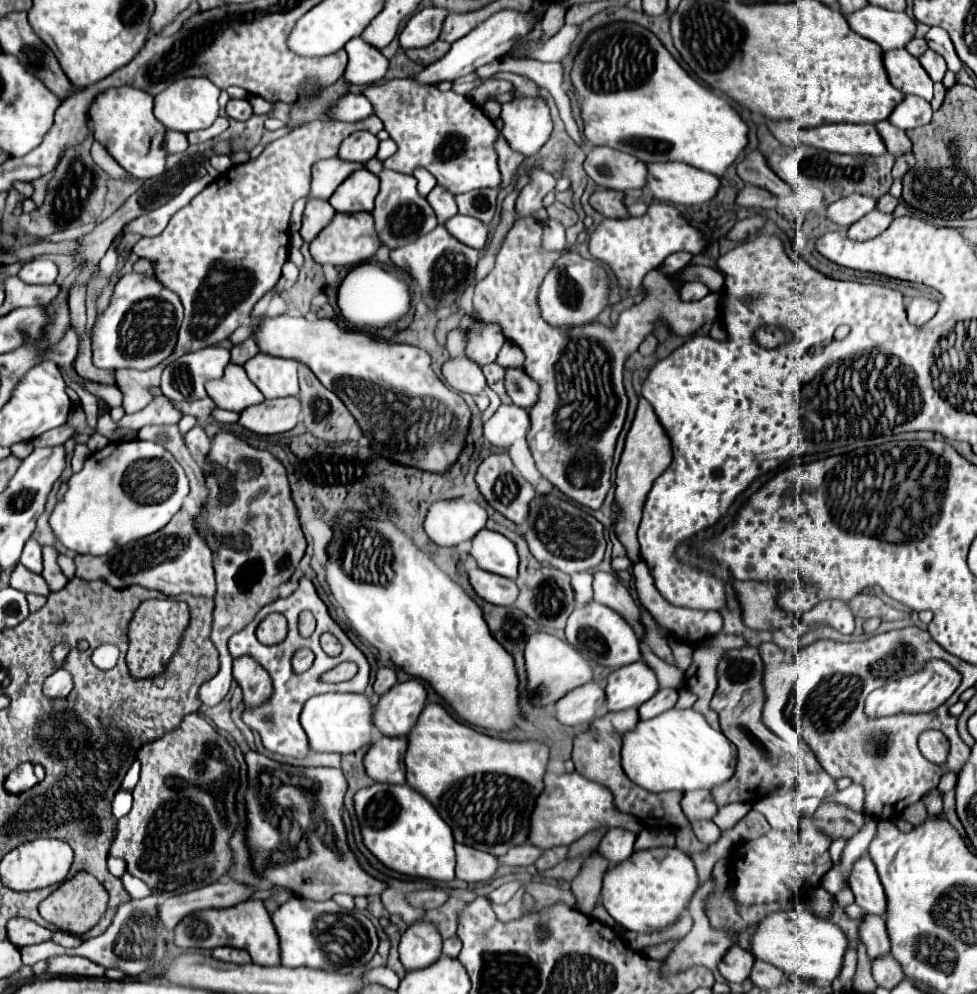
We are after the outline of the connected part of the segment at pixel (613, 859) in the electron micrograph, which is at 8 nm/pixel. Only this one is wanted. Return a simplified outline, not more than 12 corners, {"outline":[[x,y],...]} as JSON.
{"outline":[[609,828],[599,854],[611,866],[633,854],[635,834]]}

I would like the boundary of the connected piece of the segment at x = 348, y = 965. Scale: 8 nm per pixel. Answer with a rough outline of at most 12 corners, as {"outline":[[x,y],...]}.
{"outline":[[293,896],[271,918],[281,964],[351,972],[379,946],[367,914]]}

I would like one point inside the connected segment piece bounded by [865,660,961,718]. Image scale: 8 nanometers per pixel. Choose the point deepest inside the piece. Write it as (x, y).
(925, 690)

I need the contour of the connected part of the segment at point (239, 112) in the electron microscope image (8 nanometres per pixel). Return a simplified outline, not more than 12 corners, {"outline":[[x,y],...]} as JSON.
{"outline":[[229,100],[225,112],[233,120],[249,120],[247,100]]}

